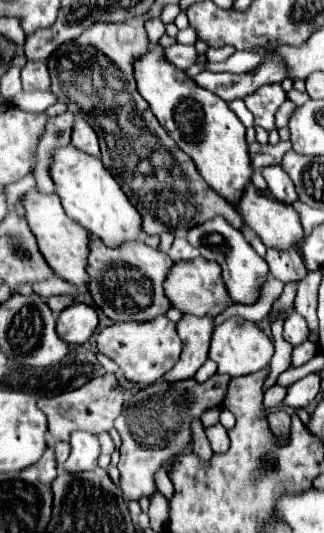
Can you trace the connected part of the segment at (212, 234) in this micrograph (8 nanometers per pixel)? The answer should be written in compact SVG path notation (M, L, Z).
M211 218L209 222L203 222L199 226L193 226L187 230L187 242L191 242L205 260L217 260L223 268L223 280L231 294L231 298L239 304L253 304L259 296L259 286L267 278L269 266L265 258L261 258L251 244L243 238L243 234L233 228L223 218Z

